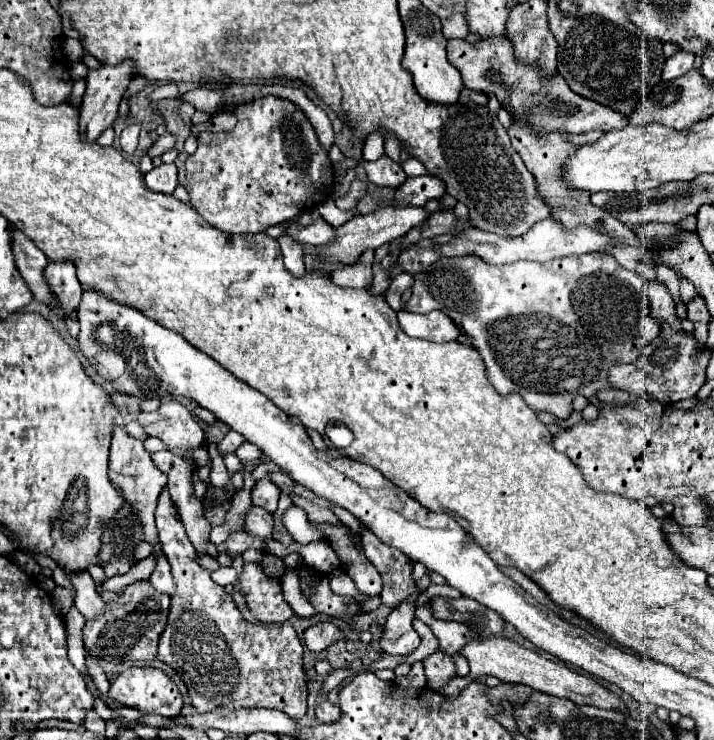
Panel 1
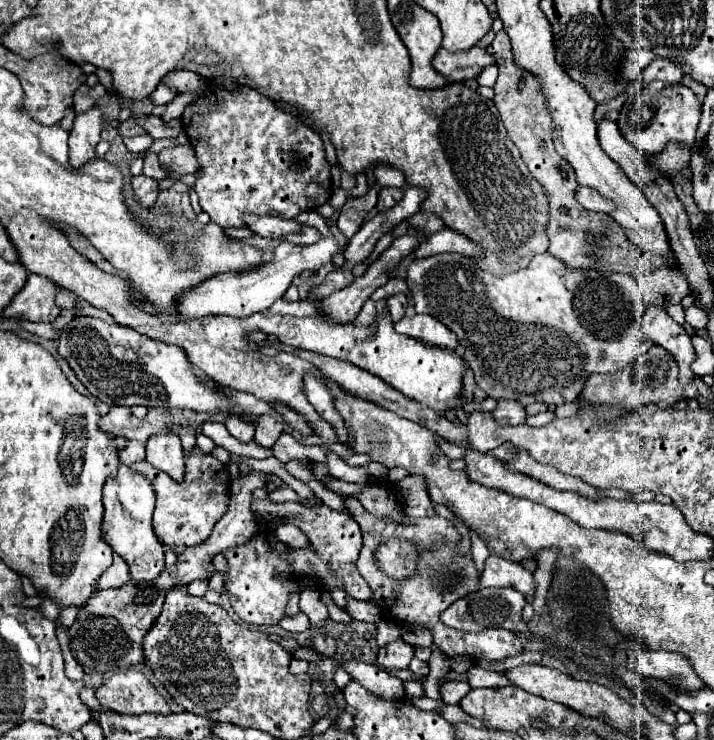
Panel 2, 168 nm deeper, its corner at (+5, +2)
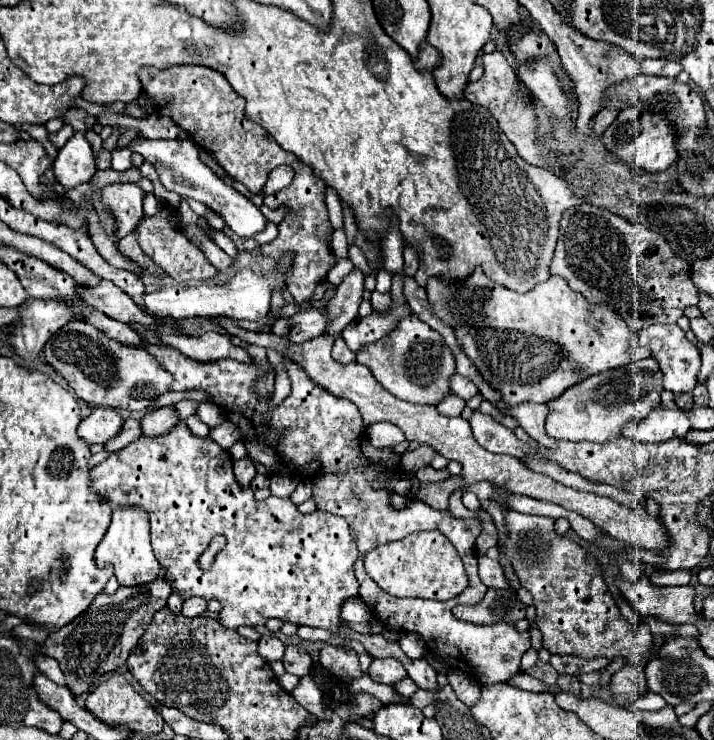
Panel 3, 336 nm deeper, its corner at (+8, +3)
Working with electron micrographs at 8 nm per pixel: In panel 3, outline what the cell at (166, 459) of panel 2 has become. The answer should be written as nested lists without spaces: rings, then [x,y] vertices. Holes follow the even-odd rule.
[[[167,406],[167,408],[161,408],[161,410],[153,410],[151,414],[147,414],[143,420],[141,420],[141,428],[143,428],[143,434],[147,438],[157,438],[157,436],[163,436],[167,434],[173,424],[177,424],[177,412],[173,406]]]

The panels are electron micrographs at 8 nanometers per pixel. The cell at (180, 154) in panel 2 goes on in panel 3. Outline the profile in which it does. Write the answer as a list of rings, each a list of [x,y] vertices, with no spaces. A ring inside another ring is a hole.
[[[143,162],[139,170],[141,170],[141,174],[143,174],[145,178],[149,178],[153,184],[157,184],[157,186],[155,186],[155,196],[157,196],[157,200],[159,200],[161,206],[163,206],[163,214],[157,214],[157,216],[153,216],[153,218],[143,218],[141,224],[137,226],[139,246],[143,248],[143,252],[145,252],[159,268],[163,268],[173,280],[177,280],[177,282],[213,278],[217,270],[215,270],[215,266],[209,264],[209,260],[205,258],[205,254],[203,254],[193,242],[189,242],[189,240],[181,234],[181,230],[175,230],[175,228],[169,228],[169,226],[167,226],[167,214],[173,214],[173,212],[177,210],[181,198],[179,198],[177,194],[173,194],[173,192],[167,192],[167,188],[161,186],[159,176],[157,176],[157,168],[155,168],[151,162]]]

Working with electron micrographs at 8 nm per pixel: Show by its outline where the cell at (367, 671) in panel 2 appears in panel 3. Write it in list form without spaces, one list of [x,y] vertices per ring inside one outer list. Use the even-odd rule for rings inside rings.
[[[403,678],[397,684],[393,684],[393,690],[399,692],[401,696],[413,696],[413,692],[417,690],[417,684],[413,680],[409,680],[409,678]]]

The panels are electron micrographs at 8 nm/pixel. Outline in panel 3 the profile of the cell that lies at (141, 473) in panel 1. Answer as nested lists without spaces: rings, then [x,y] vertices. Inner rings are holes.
[[[123,506],[115,508],[111,516],[111,524],[97,546],[95,552],[97,566],[111,564],[115,568],[115,576],[121,586],[139,586],[155,580],[161,574],[161,564],[153,556],[151,542],[149,542],[149,518],[147,510],[139,506]]]

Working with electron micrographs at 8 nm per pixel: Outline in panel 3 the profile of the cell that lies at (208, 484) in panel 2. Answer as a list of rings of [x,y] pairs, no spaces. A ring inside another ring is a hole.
[[[177,422],[173,432],[157,440],[141,436],[123,450],[109,454],[105,462],[91,470],[91,486],[99,496],[105,496],[113,508],[121,504],[141,504],[149,512],[153,552],[165,568],[165,574],[173,580],[173,592],[179,592],[183,598],[217,598],[223,604],[219,618],[227,628],[263,626],[269,618],[279,618],[299,626],[337,632],[343,602],[359,596],[359,582],[353,572],[359,548],[347,520],[323,510],[303,514],[289,498],[269,496],[261,502],[255,500],[251,488],[243,490],[237,486],[229,452],[211,438],[203,440],[193,436],[185,422]],[[217,534],[223,534],[227,544],[215,556],[213,566],[201,570],[197,560]]]

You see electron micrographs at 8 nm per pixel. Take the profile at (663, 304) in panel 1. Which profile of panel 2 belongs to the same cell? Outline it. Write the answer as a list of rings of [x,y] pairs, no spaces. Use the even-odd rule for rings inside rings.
[[[652,305],[642,315],[642,333],[648,337],[654,345],[666,349],[676,365],[678,365],[678,381],[680,385],[686,385],[694,379],[694,373],[690,369],[696,353],[692,347],[692,341],[682,325],[678,325],[664,309]]]

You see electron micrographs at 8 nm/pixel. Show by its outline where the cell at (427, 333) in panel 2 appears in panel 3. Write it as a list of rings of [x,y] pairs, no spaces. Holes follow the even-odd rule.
[[[413,314],[401,318],[390,334],[363,346],[357,352],[357,362],[371,368],[373,376],[401,400],[437,404],[443,396],[451,394],[449,376],[455,372],[455,356],[445,346],[441,334]]]

